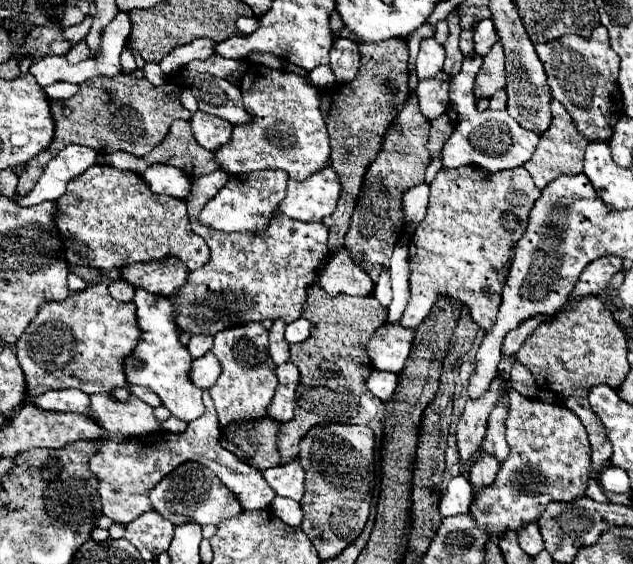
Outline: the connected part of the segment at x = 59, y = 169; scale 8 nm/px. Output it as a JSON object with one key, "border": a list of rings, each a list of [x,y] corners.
{"border":[[[68,145],[61,153],[51,159],[41,181],[38,181],[31,192],[17,199],[19,207],[31,207],[45,201],[55,201],[65,193],[65,187],[71,179],[87,171],[91,165],[103,163],[101,153],[81,145]]]}

